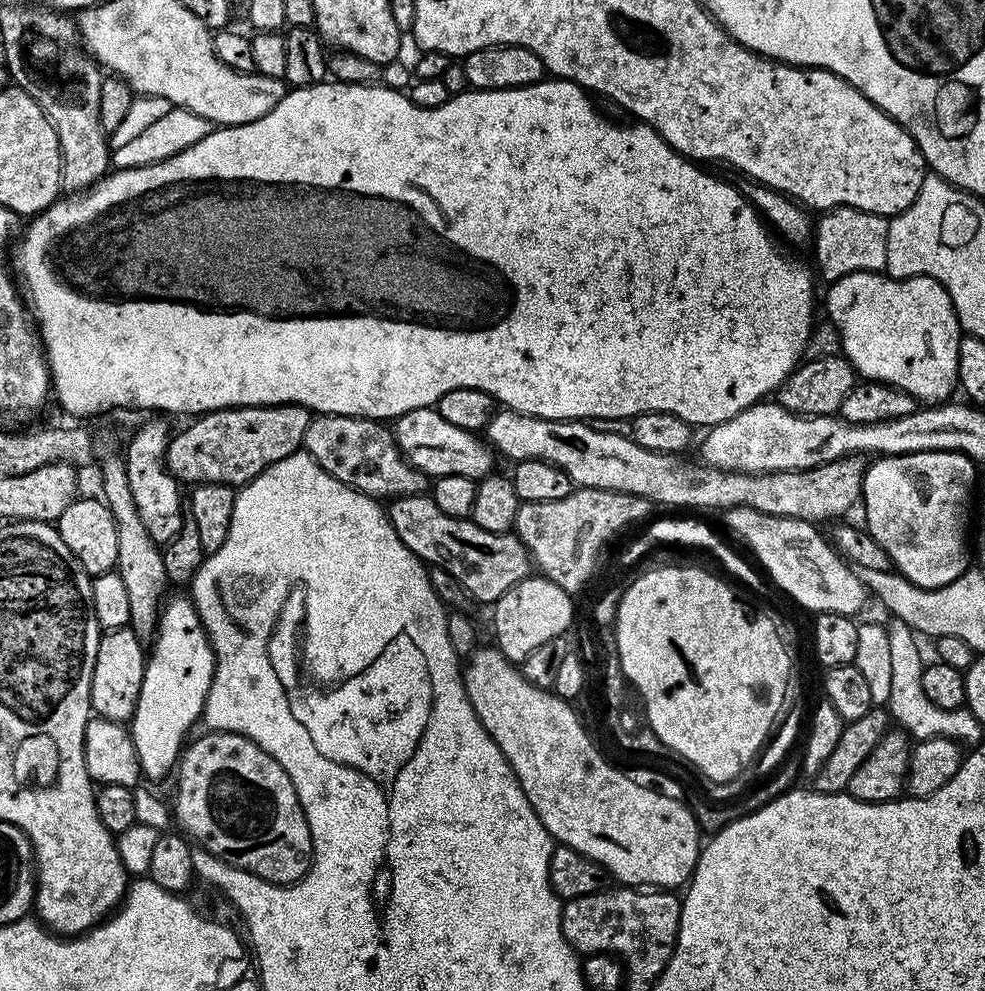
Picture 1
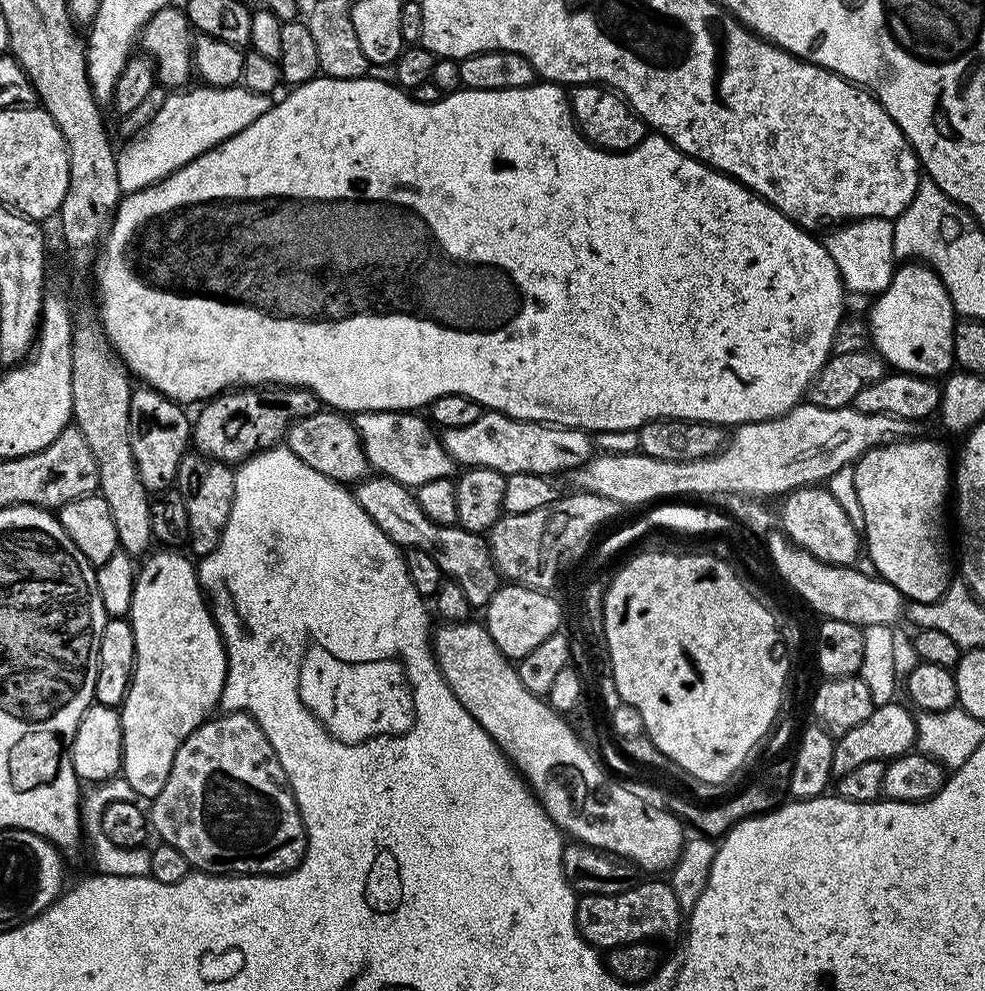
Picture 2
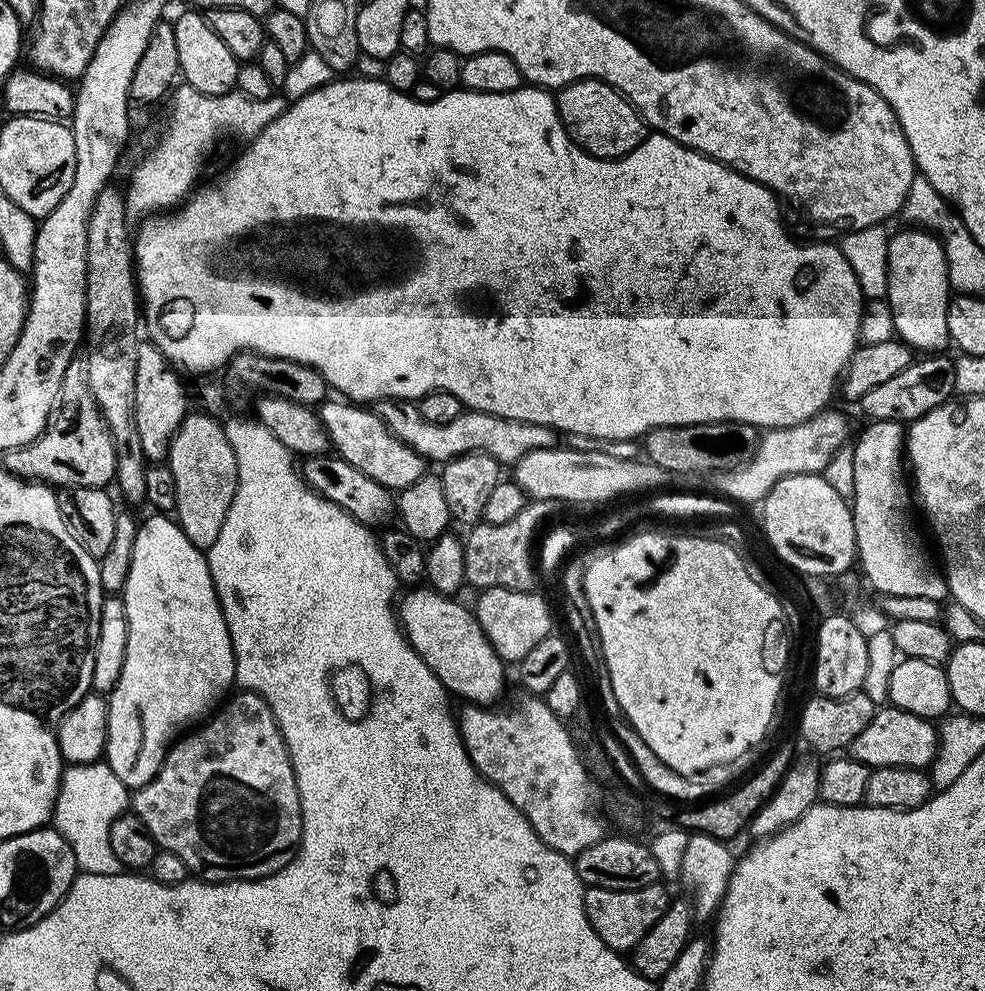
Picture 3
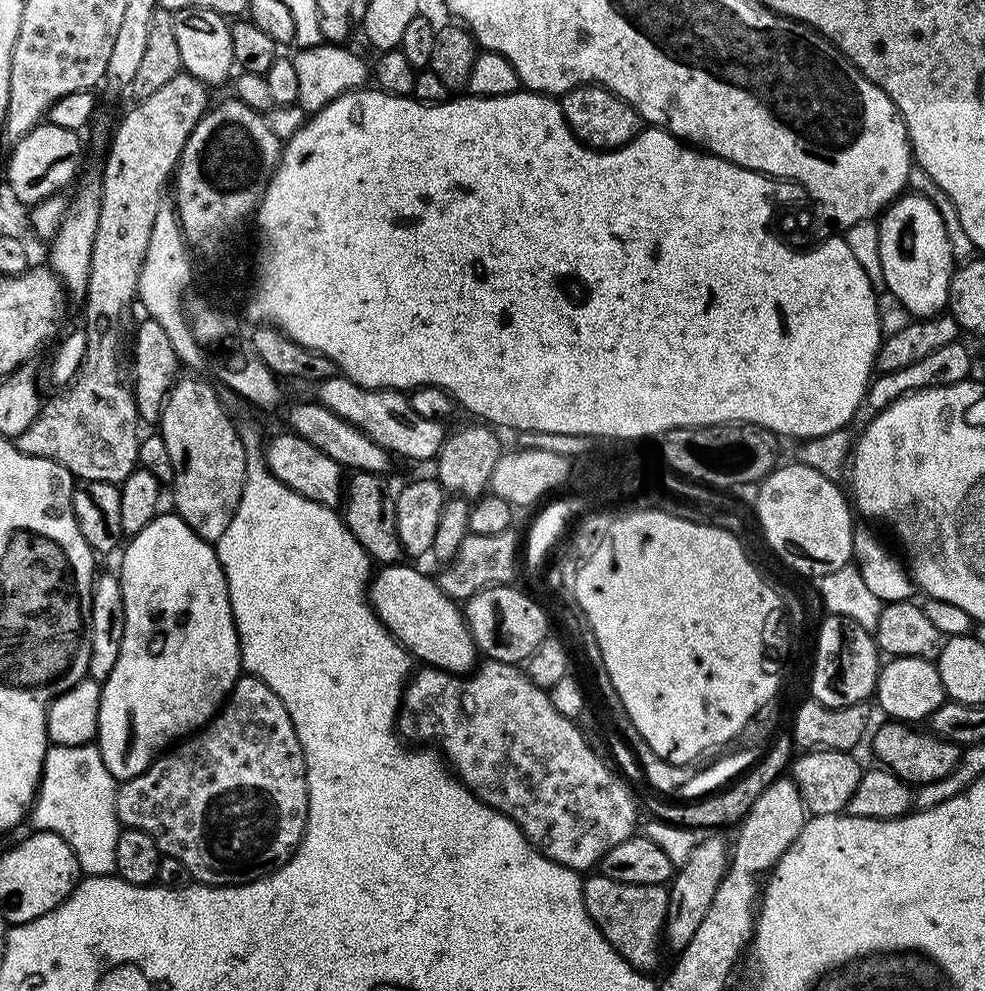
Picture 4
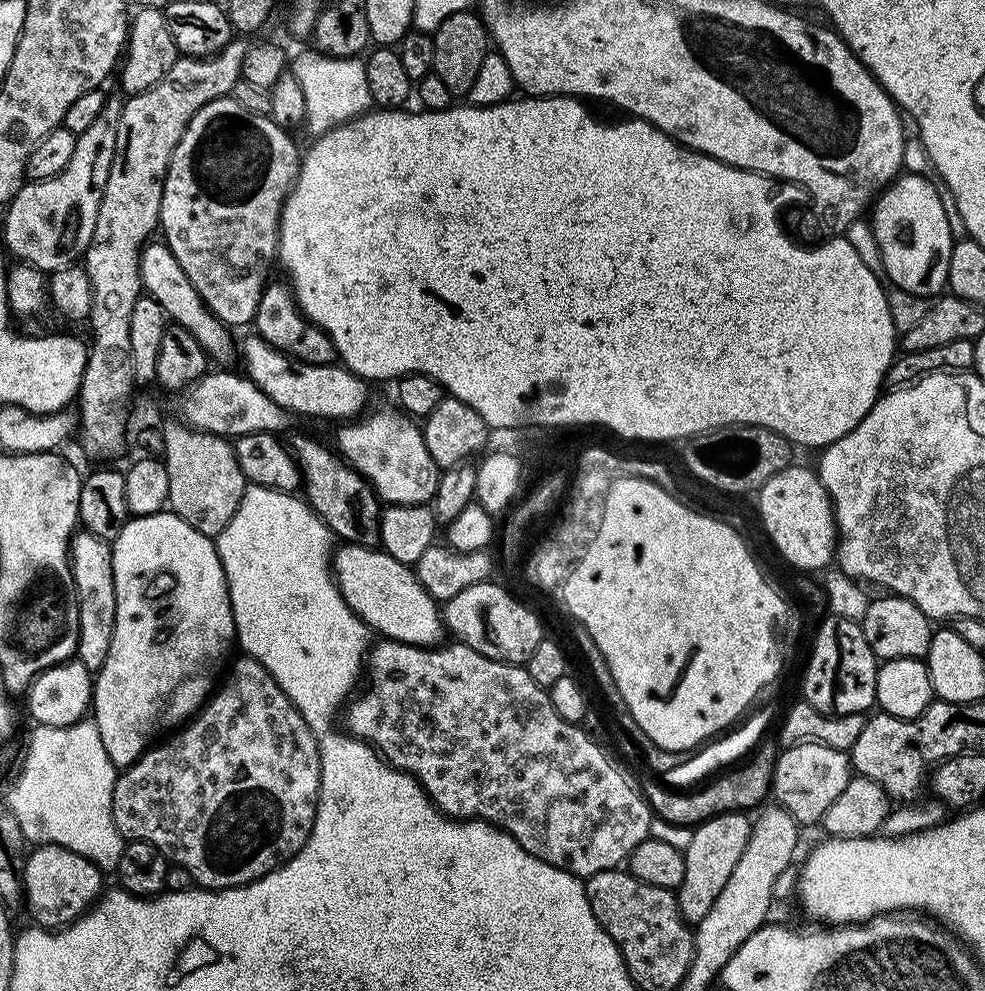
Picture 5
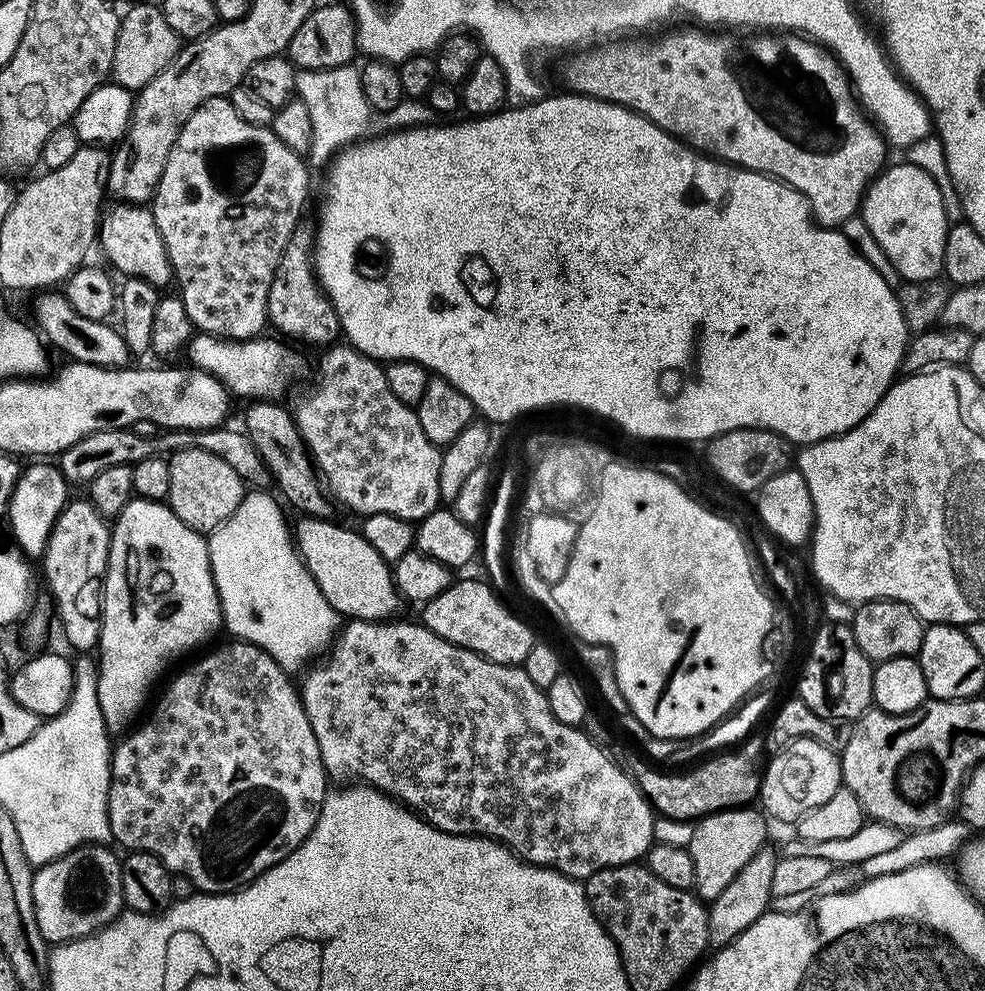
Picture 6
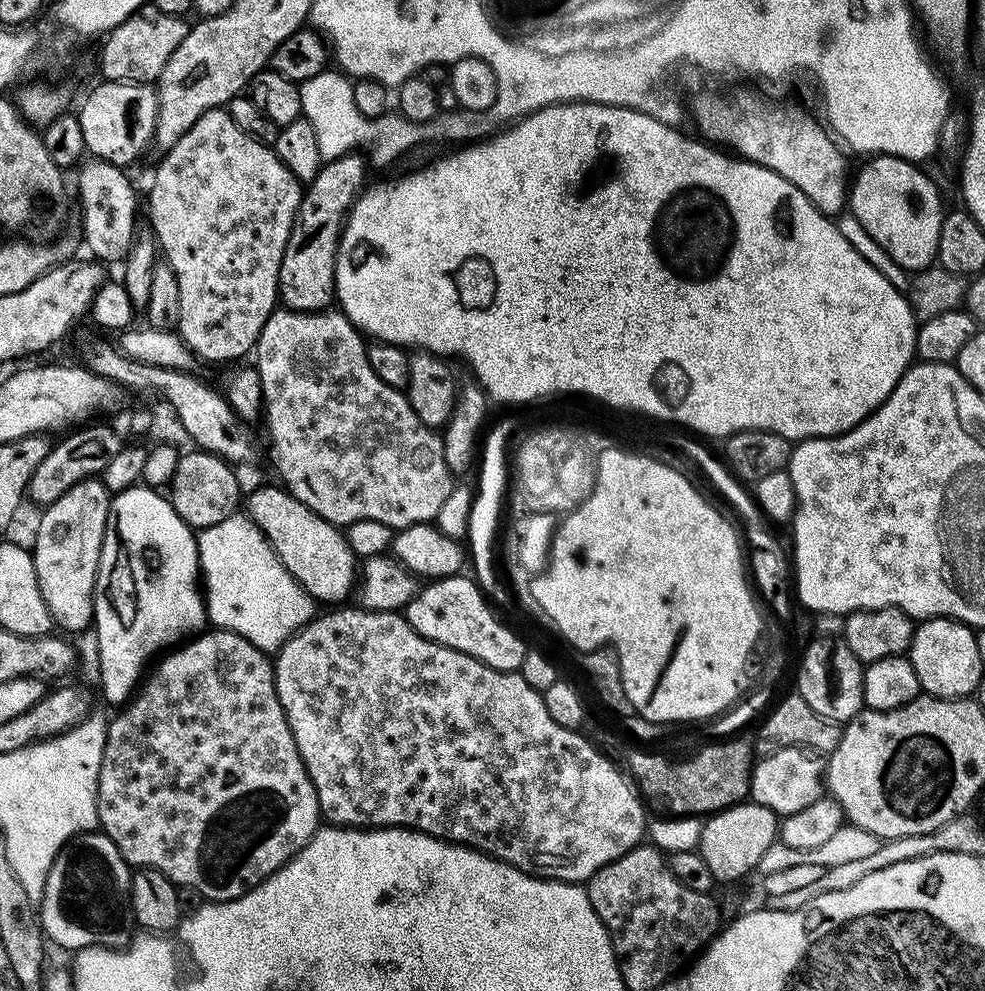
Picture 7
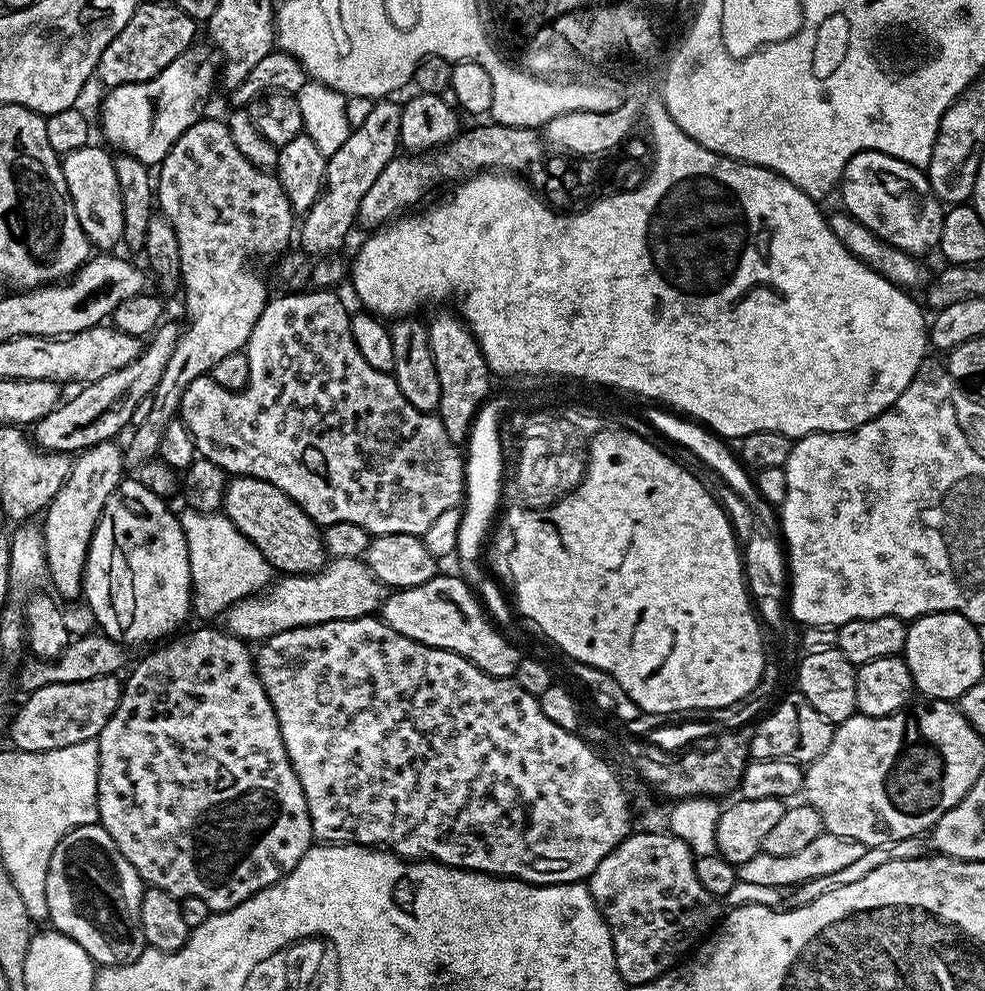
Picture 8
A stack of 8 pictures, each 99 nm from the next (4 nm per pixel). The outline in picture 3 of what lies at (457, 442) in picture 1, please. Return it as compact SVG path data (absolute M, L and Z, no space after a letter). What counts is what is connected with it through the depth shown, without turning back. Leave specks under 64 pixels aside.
M329 398L319 405L320 424L326 430L328 443L335 455L342 457L350 466L362 470L389 490L399 490L418 482L426 475L426 461L406 442L399 440L382 422L382 418L368 406L357 406L344 398Z

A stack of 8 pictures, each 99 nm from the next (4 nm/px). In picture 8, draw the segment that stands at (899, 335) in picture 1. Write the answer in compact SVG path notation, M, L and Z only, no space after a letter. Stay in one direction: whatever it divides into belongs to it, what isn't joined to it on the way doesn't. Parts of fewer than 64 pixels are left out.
M859 152L844 167L838 193L844 199L843 211L853 216L879 240L917 258L939 249L945 205L934 194L927 175L912 164L890 154Z

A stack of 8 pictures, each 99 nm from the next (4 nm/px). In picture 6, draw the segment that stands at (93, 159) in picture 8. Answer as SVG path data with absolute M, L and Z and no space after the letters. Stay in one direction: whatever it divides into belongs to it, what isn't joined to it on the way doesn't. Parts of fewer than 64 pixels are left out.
M116 202L113 205L113 208L105 207L100 217L98 248L104 251L105 258L121 272L121 277L137 276L153 284L157 290L167 289L164 287L173 279L172 263L166 254L162 234L158 234L151 207L127 202Z

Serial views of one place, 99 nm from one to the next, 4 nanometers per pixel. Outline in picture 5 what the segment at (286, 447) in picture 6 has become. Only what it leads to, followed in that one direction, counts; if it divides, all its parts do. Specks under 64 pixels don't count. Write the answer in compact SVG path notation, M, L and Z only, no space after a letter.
M296 434L291 439L289 437L288 444L292 449L293 456L296 457L296 463L300 467L304 498L309 508L320 516L320 519L331 529L337 539L342 538L341 541L349 544L377 547L380 541L382 506L379 497L371 484L368 483L368 480L331 447L328 447L328 449L308 436Z

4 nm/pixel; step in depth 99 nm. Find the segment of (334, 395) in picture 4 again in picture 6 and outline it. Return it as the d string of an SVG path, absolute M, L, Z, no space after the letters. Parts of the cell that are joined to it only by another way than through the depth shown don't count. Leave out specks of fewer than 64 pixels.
M203 334L193 335L192 341L188 343L186 356L189 356L191 367L208 372L214 378L218 378L228 387L228 391L233 397L250 396L253 401L275 401L288 388L288 378L299 370L299 364L290 359L285 345L279 339L264 340L257 338L254 340L223 340L217 336L206 336Z

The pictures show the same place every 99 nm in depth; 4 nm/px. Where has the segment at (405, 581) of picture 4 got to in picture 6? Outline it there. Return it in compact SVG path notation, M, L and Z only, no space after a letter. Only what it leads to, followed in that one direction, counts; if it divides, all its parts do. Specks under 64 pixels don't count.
M307 516L298 519L294 524L294 539L296 542L296 551L299 552L301 558L304 559L304 565L310 570L310 574L314 578L314 582L318 582L318 590L322 590L322 594L326 598L326 602L330 602L330 606L334 606L334 610L339 612L341 617L351 618L353 620L387 620L395 617L396 612L402 605L402 597L399 592L396 591L396 583L392 580L392 568L389 561L382 558L382 554L378 554L378 550L374 550L374 546L370 546L370 542L366 542L366 538L359 531L356 532L352 528L343 528L340 524L335 524L332 518L320 519L316 516Z

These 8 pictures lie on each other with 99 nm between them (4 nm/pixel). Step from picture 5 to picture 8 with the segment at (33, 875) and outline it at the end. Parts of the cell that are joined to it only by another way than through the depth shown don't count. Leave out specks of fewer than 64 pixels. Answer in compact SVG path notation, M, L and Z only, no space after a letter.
M99 822L78 826L58 842L46 874L51 927L84 947L100 966L129 964L145 950L140 907L145 885Z

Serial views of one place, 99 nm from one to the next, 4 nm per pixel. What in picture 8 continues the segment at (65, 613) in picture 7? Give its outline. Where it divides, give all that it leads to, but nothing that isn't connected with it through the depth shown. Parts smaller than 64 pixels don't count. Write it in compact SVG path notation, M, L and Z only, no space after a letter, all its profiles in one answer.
M107 440L88 448L73 459L70 474L66 482L62 482L62 490L58 490L43 513L42 531L50 588L61 601L81 599L84 567L98 518L106 506L106 498L114 494L125 472L124 454L119 443Z

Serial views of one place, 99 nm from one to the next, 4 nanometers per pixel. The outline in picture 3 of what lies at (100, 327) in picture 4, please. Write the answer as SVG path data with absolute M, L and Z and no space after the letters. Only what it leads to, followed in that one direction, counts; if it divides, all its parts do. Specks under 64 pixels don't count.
M83 359L70 362L62 378L60 398L44 432L34 442L3 453L2 462L8 472L21 476L23 480L55 486L57 489L74 486L107 489L115 481L114 438L92 396L88 385L88 366Z

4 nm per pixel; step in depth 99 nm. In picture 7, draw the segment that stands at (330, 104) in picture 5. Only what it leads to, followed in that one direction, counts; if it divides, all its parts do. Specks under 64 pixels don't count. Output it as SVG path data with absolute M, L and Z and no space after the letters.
M325 70L315 75L312 79L301 81L300 93L302 94L303 117L310 121L311 126L314 127L314 132L318 137L320 157L326 162L349 155L355 149L352 147L356 145L368 148L366 154L369 163L375 169L376 167L384 168L404 152L424 142L454 142L453 144L469 144L474 142L471 136L464 136L464 132L468 132L468 111L461 107L454 111L439 111L435 118L427 120L424 123L406 119L398 112L387 112L377 119L366 119L364 115L359 113L358 106L356 106L354 101L353 83L347 75L336 70Z

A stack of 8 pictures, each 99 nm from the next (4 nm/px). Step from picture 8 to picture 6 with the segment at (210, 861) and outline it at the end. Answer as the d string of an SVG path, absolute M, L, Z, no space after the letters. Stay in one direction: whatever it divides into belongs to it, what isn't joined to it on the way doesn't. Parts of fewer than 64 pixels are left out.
M229 639L229 644L224 644L221 648L216 648L213 652L205 654L201 660L193 662L189 668L184 668L168 685L164 688L164 693L156 700L156 705L152 708L152 717L145 724L137 723L123 737L124 740L118 743L112 750L112 781L110 782L110 790L108 791L108 821L110 822L110 830L112 831L112 840L120 843L124 850L128 852L149 852L157 856L161 862L167 866L169 872L177 876L188 876L190 882L194 882L197 890L204 894L213 892L235 892L238 888L245 888L247 884L257 880L266 870L270 870L278 862L282 862L282 858L286 858L294 850L298 850L298 846L302 846L302 842L310 834L310 830L314 830L314 826L318 822L318 814L320 808L324 805L324 798L330 791L330 777L324 771L324 763L322 762L322 754L318 750L318 738L314 738L314 730L310 726L310 718L306 718L306 710L304 704L300 701L300 693L297 685L294 683L293 677L282 670L282 666L278 666L278 662L274 662L274 658L270 658L270 654L266 654L266 650L262 650L258 646L246 643L245 640Z

